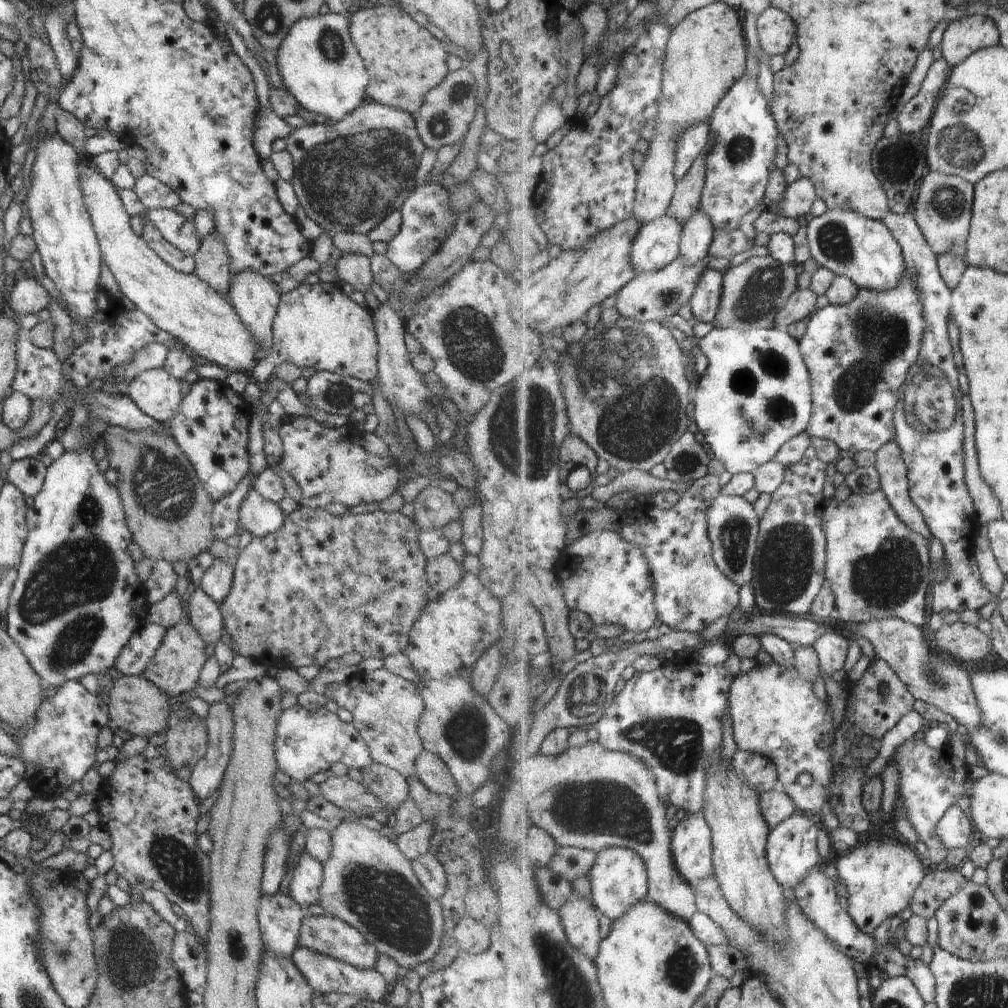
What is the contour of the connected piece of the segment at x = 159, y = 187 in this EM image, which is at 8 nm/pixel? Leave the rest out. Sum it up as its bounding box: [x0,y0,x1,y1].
[133,175,182,209]

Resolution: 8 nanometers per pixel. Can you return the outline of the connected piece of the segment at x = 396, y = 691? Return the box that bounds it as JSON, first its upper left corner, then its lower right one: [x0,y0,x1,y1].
[324,667,424,778]

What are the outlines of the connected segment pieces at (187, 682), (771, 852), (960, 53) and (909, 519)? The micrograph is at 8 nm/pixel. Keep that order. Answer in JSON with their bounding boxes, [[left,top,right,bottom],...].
[[142,619,208,700],[768,812,822,891],[941,14,1001,68],[876,440,935,540]]

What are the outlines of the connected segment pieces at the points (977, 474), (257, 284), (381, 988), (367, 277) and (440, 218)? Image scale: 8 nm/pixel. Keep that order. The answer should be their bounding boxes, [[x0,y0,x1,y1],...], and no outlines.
[[959,394,1004,522],[227,272,281,351],[291,944,388,1001],[334,254,372,294],[387,183,457,275]]

